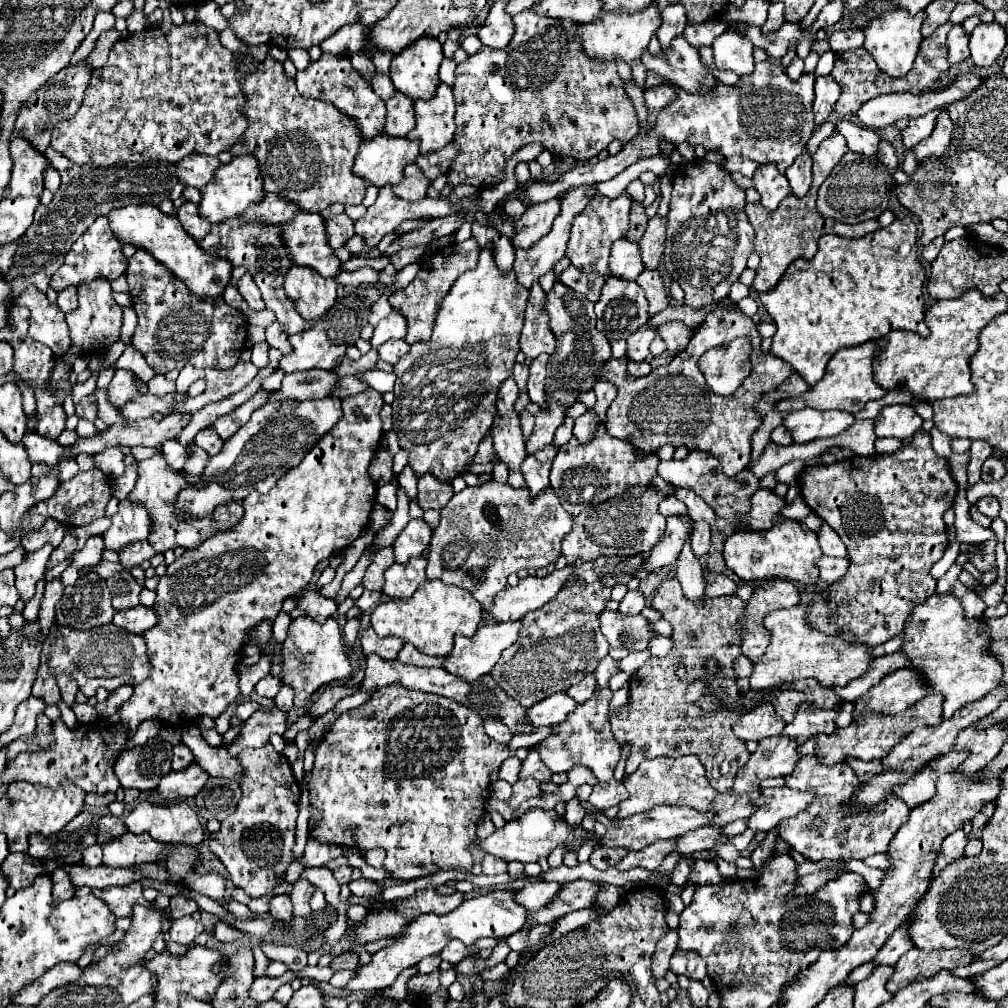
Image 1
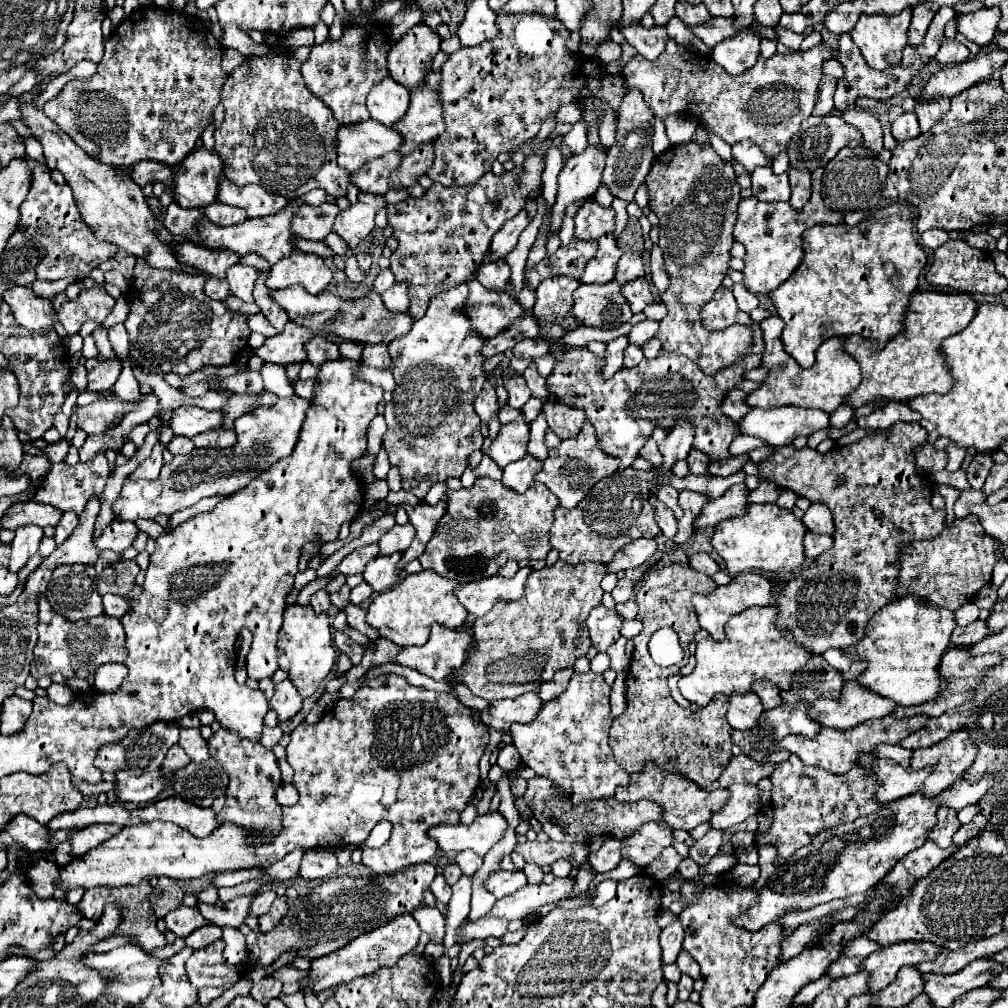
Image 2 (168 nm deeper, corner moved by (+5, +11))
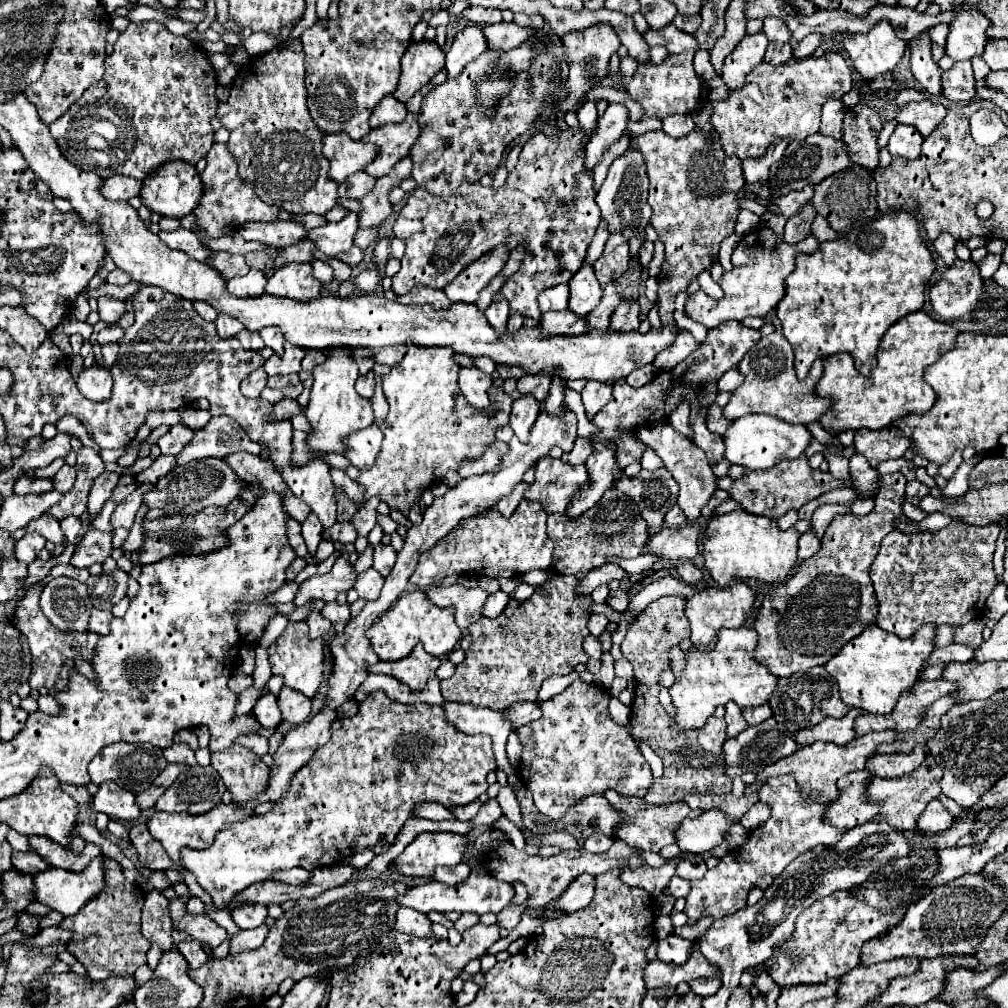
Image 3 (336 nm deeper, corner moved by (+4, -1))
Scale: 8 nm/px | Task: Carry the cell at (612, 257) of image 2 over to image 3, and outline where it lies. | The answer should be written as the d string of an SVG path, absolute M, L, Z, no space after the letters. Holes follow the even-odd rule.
M593 266L579 268L577 274L569 280L569 286L571 286L571 294L569 294L567 310L579 318L591 312L591 308L595 308L595 304L599 304L603 296L601 284L593 274Z

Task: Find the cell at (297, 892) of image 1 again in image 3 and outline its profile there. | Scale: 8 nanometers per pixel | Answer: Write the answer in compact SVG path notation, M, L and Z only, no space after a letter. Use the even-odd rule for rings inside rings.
M259 926L253 930L239 930L235 936L229 936L229 952L247 952L253 948L259 948L267 936L267 926Z

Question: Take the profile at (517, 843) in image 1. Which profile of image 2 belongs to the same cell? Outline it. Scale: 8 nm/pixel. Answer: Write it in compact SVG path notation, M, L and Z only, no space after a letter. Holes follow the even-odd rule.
M492 812L476 816L470 826L442 824L438 828L430 828L430 836L438 840L442 852L462 852L470 848L476 854L484 856L494 844L500 842L506 830L508 830L506 818L500 812Z

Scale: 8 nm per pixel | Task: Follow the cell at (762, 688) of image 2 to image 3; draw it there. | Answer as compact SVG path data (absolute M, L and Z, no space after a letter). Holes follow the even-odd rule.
M767 704L753 706L753 708L745 708L745 710L743 710L743 716L745 716L745 720L747 720L751 726L755 726L755 724L771 718L771 708L769 708Z

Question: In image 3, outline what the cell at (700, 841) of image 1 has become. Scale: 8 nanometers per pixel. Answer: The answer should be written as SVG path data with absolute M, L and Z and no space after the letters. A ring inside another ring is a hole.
M615 840L615 844L603 854L591 854L591 852L579 848L579 850L563 850L559 854L555 854L555 856L541 858L539 854L529 856L525 850L517 850L511 842L503 842L497 850L489 850L483 856L483 868L487 870L487 874L491 874L497 880L507 882L507 884L521 882L521 884L527 886L527 892L529 892L527 908L545 906L551 900L559 898L565 892L567 884L571 884L571 880L575 880L575 876L581 876L585 872L597 876L597 874L603 874L607 870L611 870L611 868L627 866L629 870L633 870L633 868L637 868L641 864L645 864L645 860L641 856L637 856L635 850L631 846L627 846L623 840Z

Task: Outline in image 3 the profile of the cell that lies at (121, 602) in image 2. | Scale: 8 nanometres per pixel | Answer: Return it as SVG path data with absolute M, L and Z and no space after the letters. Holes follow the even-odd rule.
M93 608L91 610L91 618L89 618L89 628L87 632L95 632L99 636L105 636L109 632L109 622L111 622L113 614L111 612L103 612L103 610L97 610Z

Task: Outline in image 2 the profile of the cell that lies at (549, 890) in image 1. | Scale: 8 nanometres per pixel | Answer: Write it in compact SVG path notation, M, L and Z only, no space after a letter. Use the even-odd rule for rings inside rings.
M498 870L486 880L486 888L496 898L510 896L510 894L514 894L516 890L520 890L526 884L528 884L528 880L526 880L524 872L506 872L506 870Z

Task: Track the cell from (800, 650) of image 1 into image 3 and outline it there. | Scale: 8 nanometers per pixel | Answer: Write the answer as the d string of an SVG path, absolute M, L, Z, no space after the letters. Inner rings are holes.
M753 628L739 630L719 630L715 648L709 652L701 652L691 648L685 654L685 668L681 676L675 678L675 684L669 688L675 716L671 720L671 728L701 728L707 718L715 712L717 706L725 706L729 700L735 700L737 706L761 706L767 704L771 692L777 686L777 678L767 672L761 664L751 660L751 652L755 650L757 636Z

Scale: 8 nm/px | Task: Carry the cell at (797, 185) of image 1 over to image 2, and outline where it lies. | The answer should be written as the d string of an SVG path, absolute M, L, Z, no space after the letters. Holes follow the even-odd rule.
M790 168L788 176L790 176L790 184L792 184L790 204L792 204L792 208L798 210L810 198L810 172L804 172L804 170L798 170L798 168Z

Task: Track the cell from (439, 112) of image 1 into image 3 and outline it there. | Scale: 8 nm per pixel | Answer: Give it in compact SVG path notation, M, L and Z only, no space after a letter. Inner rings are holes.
M409 114L399 124L385 124L375 130L371 130L367 136L363 136L363 142L377 146L377 156L371 164L365 166L365 172L369 176L385 176L389 170L407 156L415 140L419 138L419 122L417 114Z

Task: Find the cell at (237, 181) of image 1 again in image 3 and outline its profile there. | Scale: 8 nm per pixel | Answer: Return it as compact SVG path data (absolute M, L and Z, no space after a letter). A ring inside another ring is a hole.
M171 160L161 164L157 170L153 170L145 180L143 180L143 190L141 190L141 202L169 218L183 218L195 210L195 204L199 202L199 172L195 166L183 162L183 160Z

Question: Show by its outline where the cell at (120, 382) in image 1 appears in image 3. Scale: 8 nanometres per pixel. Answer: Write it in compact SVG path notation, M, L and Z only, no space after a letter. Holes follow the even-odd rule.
M93 364L91 368L83 368L83 372L77 376L77 388L87 400L107 400L113 388L111 372L97 364Z

